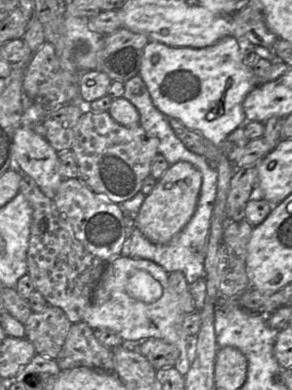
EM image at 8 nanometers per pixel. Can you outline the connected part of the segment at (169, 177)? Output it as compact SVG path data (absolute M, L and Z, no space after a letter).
M179 161L169 166L157 181L152 192L145 197L136 214L135 227L152 243L169 243L192 218L202 185L201 172L191 163Z

